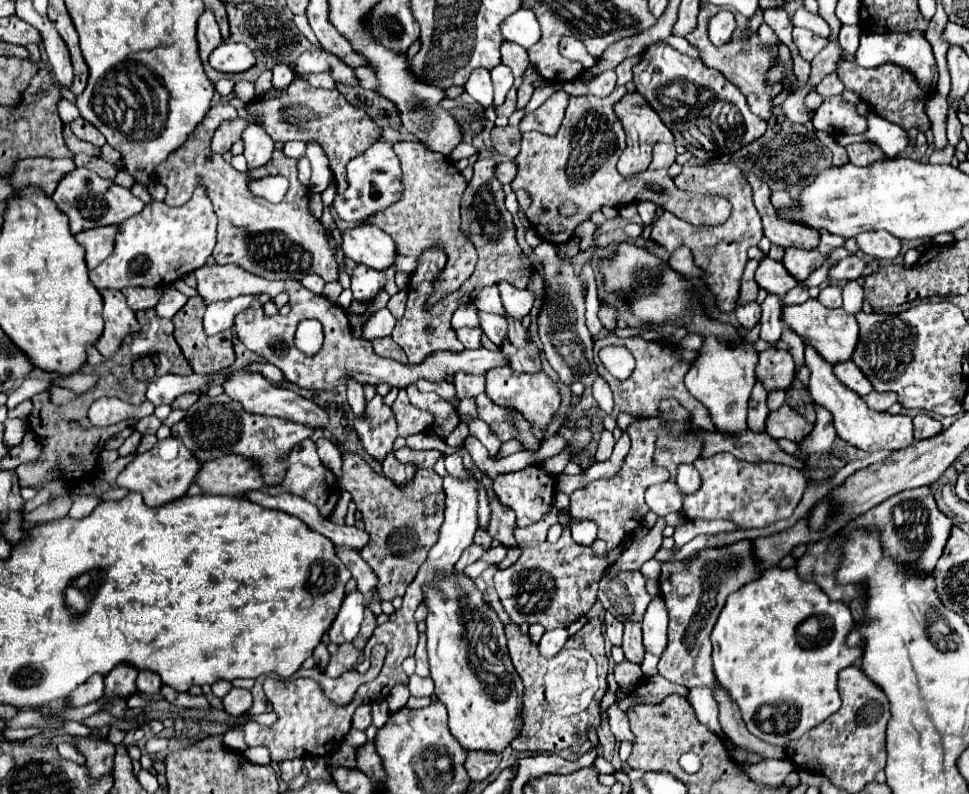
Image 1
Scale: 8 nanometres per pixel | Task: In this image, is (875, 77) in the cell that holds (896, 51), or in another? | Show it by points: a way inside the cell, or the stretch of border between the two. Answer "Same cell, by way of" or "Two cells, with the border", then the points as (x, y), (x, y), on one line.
Two cells, with the border (855, 61), (859, 66), (868, 69), (877, 68), (878, 65), (884, 63), (901, 65), (903, 68), (909, 69), (909, 72), (912, 72), (921, 84)

